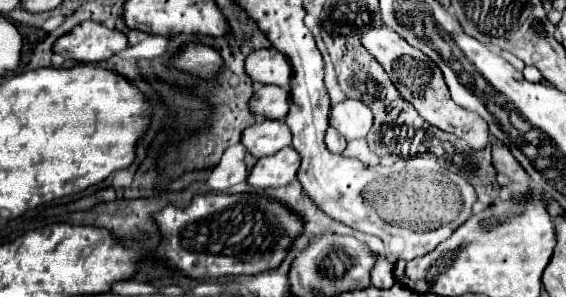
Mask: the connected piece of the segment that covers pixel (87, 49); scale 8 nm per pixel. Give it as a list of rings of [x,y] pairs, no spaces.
[[[83,22],[83,24],[77,24],[71,30],[71,34],[67,32],[65,36],[61,36],[55,42],[53,52],[61,54],[65,58],[95,64],[95,62],[109,60],[111,56],[119,54],[127,46],[129,46],[129,42],[123,32],[119,32],[115,28],[111,30],[105,24]]]

